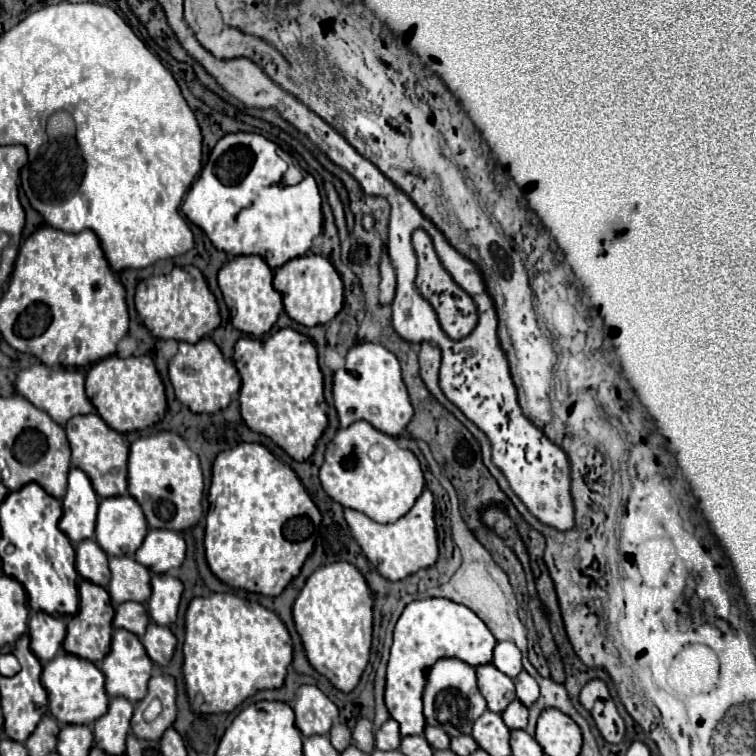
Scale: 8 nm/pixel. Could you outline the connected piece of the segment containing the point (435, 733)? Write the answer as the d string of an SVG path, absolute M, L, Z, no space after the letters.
M426 725L426 727L424 727L424 737L426 737L426 741L428 741L434 749L448 749L448 747L450 747L450 737L448 737L440 727Z

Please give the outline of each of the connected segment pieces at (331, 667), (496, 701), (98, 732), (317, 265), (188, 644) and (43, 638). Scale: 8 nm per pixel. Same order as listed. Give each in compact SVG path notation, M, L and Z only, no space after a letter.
M352 563L318 567L300 589L292 613L310 665L336 689L350 693L368 665L372 643L372 595L362 573Z
M492 663L476 667L478 689L488 703L488 709L494 713L502 713L510 701L516 699L514 683L508 675L498 671Z
M116 697L110 701L108 711L94 721L94 743L106 755L124 753L124 743L126 743L126 733L130 729L132 711L134 711L134 705L128 699Z
M302 255L274 271L274 287L282 295L284 311L300 325L326 325L344 305L344 285L338 271L322 255Z
M232 593L194 597L186 611L184 681L194 713L228 713L262 689L278 689L292 661L292 639L280 617Z
M34 611L28 621L28 635L30 635L30 647L34 655L44 665L50 659L54 659L62 649L66 625L44 611Z

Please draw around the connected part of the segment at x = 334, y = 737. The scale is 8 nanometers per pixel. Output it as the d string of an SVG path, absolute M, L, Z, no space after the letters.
M336 723L330 731L330 741L336 751L344 751L352 743L352 733L344 723Z

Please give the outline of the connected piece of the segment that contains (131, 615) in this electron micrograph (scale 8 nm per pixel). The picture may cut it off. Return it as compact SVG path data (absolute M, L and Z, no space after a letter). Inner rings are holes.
M128 601L128 603L120 603L116 607L116 615L114 615L114 621L112 625L116 629L126 629L138 637L144 635L144 627L150 623L150 617L148 617L148 611L142 603L134 603L134 601Z

